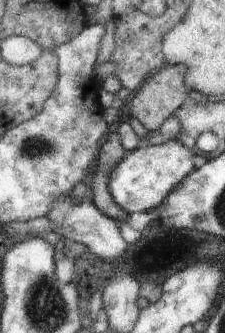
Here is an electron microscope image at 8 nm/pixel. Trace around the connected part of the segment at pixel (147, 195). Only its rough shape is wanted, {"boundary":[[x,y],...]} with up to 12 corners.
{"boundary":[[173,138],[126,152],[110,171],[114,202],[158,209],[195,169]]}

